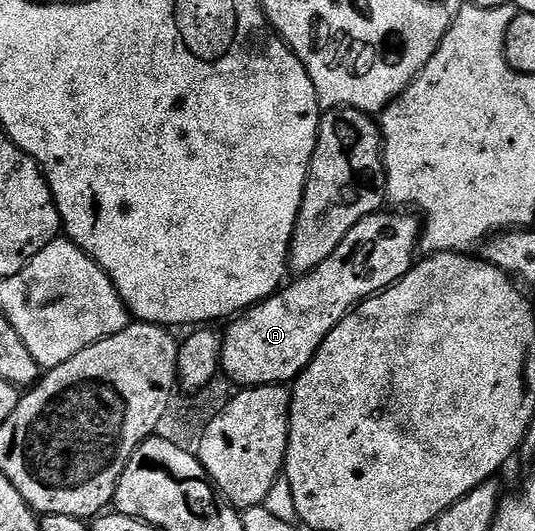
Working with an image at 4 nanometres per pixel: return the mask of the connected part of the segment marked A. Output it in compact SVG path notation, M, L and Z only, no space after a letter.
M377 213L362 217L346 237L342 237L342 245L309 271L308 274L293 278L287 285L281 286L276 294L248 308L239 317L233 318L223 328L220 340L220 365L223 374L227 375L237 388L270 387L288 385L302 374L310 365L310 361L318 353L322 341L343 321L344 316L354 307L365 303L370 296L379 295L387 287L392 287L407 273L418 259L421 224L411 219L411 214L384 215Z

